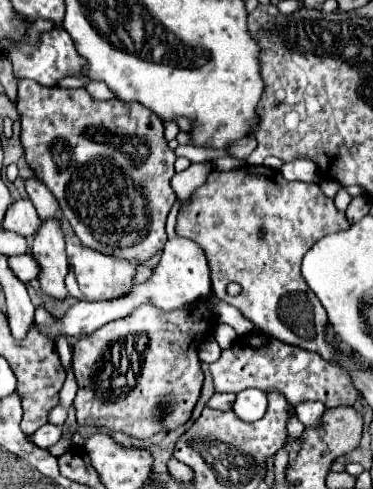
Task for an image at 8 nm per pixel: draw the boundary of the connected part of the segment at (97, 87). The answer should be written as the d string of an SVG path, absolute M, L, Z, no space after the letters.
M87 81L85 85L87 93L91 93L95 99L111 99L111 91L107 91L107 87L101 81Z

